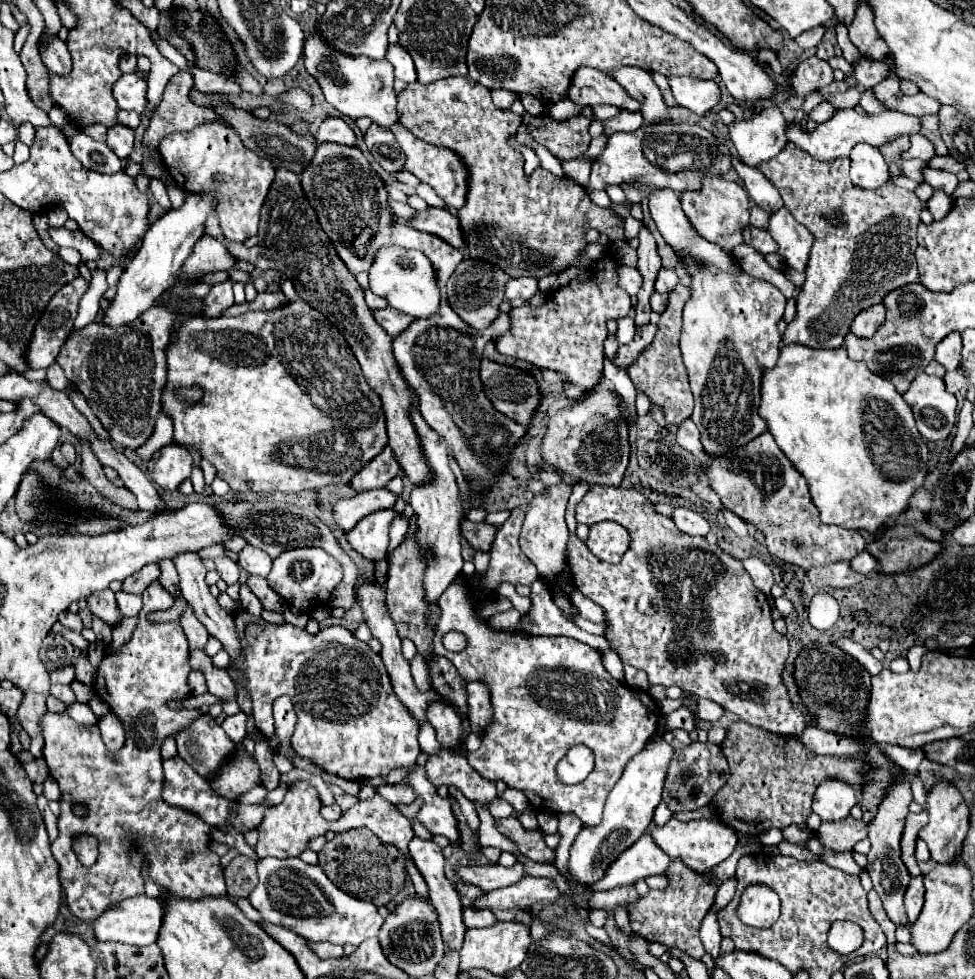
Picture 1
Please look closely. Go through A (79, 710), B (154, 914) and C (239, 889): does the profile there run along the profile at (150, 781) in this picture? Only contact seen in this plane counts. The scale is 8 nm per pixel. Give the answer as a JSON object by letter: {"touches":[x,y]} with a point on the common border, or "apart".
{"A":{"touches":[77,721]},"B":{"touches":[117,904]},"C":{"touches":[224,883]}}

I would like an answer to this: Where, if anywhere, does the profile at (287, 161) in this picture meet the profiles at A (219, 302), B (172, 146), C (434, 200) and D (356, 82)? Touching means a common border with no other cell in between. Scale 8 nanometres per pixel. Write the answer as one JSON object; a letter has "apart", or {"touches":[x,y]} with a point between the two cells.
{"A":"apart","B":{"touches":[247,146]},"C":"apart","D":"apart"}

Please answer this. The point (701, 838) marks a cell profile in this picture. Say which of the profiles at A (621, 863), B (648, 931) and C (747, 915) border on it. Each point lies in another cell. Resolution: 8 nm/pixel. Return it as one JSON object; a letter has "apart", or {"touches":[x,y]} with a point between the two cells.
{"A":{"touches":[658,846]},"B":{"touches":[686,866]},"C":"apart"}

